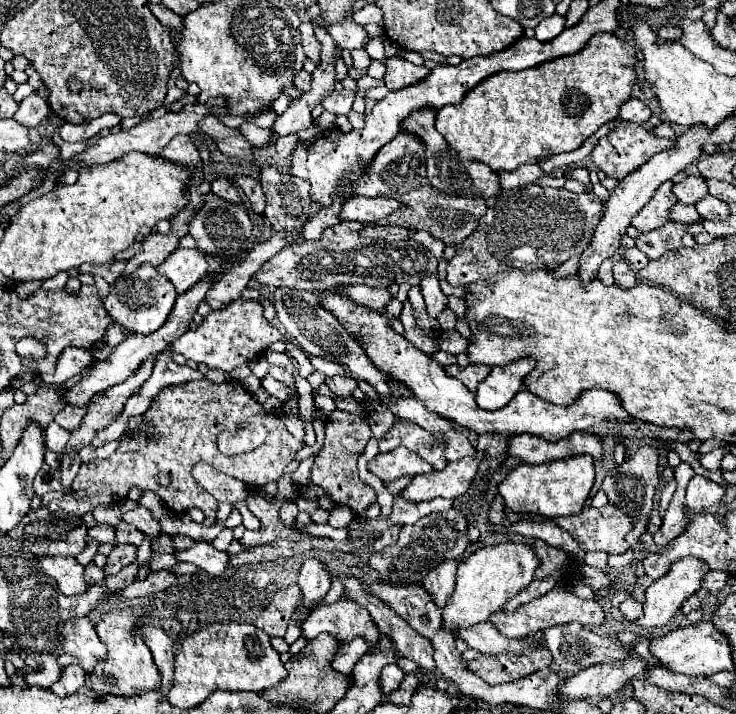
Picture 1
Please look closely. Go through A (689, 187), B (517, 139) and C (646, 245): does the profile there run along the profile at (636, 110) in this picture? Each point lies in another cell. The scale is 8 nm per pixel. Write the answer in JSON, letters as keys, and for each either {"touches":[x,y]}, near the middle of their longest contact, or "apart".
{"A":"apart","B":{"touches":[621,106]},"C":"apart"}

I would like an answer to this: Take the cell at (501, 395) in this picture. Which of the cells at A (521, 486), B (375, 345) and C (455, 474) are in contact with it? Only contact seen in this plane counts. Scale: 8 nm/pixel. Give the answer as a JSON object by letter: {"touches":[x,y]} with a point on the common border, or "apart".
{"A":"apart","B":{"touches":[494,409]},"C":"apart"}

